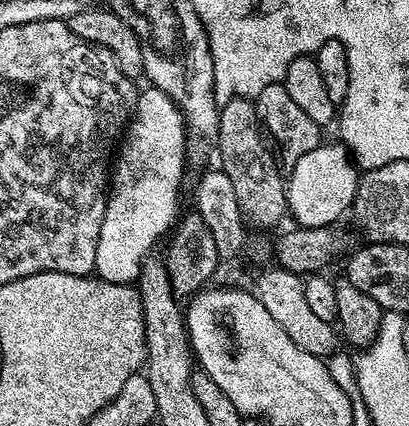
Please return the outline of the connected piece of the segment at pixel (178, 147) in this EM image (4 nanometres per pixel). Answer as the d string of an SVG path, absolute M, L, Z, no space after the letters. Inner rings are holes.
M147 87L144 93L142 90L136 96L135 108L125 126L117 156L113 161L113 172L109 177L107 206L101 223L101 235L97 239L97 263L94 276L99 280L122 285L138 282L143 260L152 254L154 249L151 248L158 243L159 236L163 232L166 234L176 224L181 213L179 188L183 185L183 169L188 168L187 130L183 113L175 106L173 99L165 95L165 91Z

